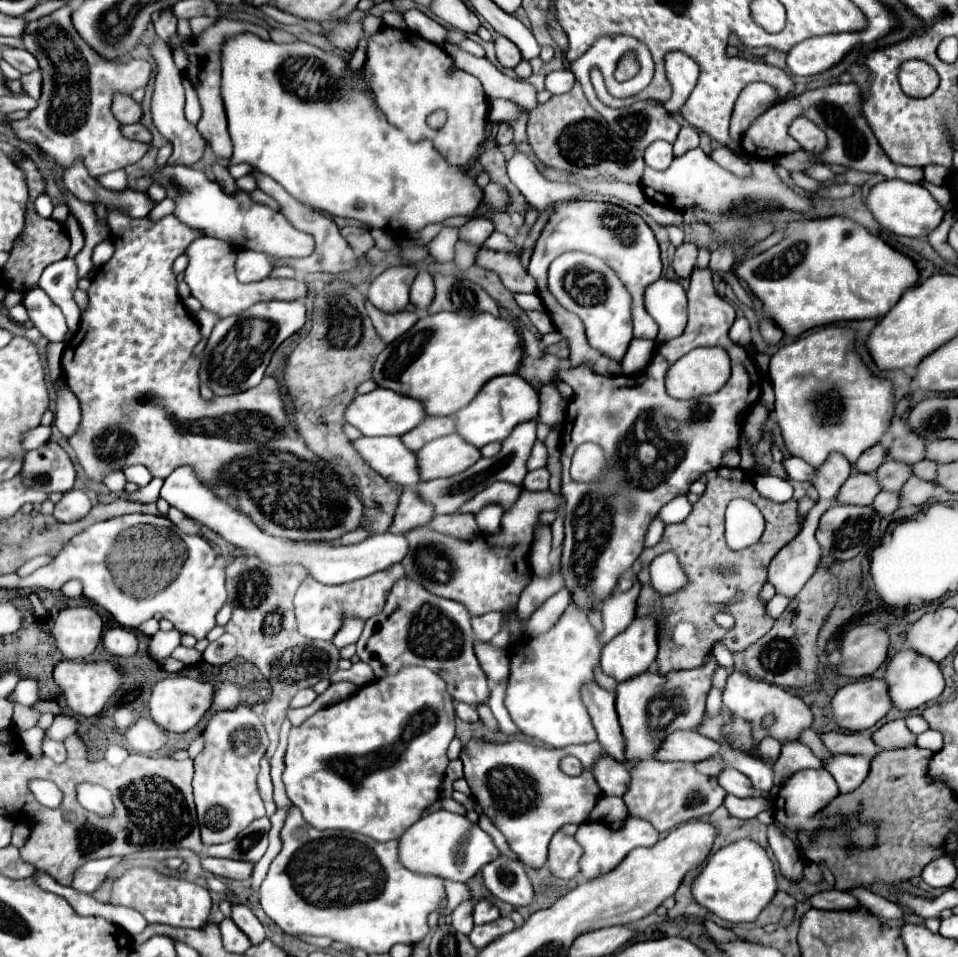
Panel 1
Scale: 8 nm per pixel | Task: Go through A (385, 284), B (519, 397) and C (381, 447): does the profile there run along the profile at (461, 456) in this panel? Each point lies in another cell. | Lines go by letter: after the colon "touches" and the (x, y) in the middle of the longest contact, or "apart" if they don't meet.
A: apart
B: touches (467, 441)
C: touches (418, 467)

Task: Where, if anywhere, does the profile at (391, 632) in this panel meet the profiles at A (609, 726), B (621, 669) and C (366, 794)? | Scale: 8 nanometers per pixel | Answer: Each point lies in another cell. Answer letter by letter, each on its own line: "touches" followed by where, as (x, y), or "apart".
A: apart
B: apart
C: touches (425, 667)

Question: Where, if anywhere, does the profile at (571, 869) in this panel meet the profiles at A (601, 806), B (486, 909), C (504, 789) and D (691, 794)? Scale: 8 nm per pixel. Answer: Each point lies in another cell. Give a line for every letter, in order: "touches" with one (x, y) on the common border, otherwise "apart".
A: apart
B: apart
C: touches (548, 845)
D: apart

